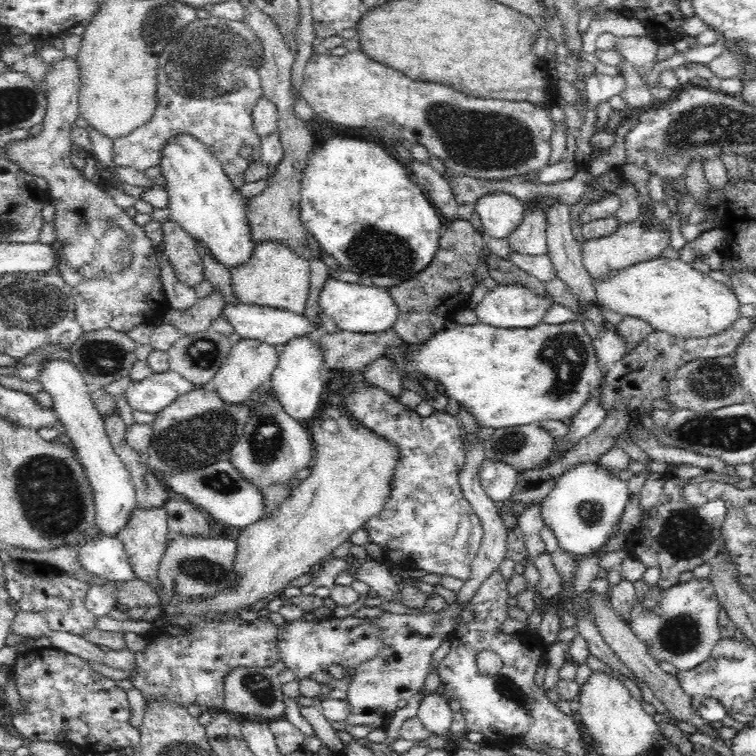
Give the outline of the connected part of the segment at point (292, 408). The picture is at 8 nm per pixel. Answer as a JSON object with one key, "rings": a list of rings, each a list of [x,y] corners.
{"rings":[[[298,336],[280,349],[279,361],[272,373],[269,385],[277,395],[284,411],[297,423],[308,425],[317,416],[325,381],[320,372],[325,368],[323,352],[316,336]]]}

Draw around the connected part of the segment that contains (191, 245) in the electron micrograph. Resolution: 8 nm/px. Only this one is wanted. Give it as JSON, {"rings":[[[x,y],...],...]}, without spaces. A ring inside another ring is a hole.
{"rings":[[[168,220],[161,226],[164,252],[174,267],[176,278],[191,287],[205,278],[204,263],[198,255],[197,242],[178,223]]]}

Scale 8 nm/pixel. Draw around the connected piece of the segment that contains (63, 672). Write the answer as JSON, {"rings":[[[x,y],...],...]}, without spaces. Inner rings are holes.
{"rings":[[[35,647],[19,653],[11,665],[11,671],[20,697],[28,701],[22,704],[25,708],[23,717],[11,717],[10,713],[6,715],[7,723],[17,736],[32,741],[44,740],[56,743],[62,739],[70,739],[72,746],[81,750],[82,754],[104,753],[126,746],[134,748],[140,742],[141,732],[138,727],[132,727],[129,723],[132,712],[126,691],[116,686],[117,681],[92,669],[88,660],[52,647]]]}

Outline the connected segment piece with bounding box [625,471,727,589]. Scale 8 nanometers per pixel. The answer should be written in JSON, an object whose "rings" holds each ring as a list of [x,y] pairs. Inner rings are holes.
{"rings":[[[708,471],[690,480],[680,479],[675,474],[668,474],[660,503],[642,515],[640,527],[627,534],[626,553],[633,559],[640,560],[647,568],[658,566],[661,573],[656,583],[661,588],[667,589],[678,585],[680,574],[709,563],[721,552],[723,546],[721,528],[727,514],[725,503],[722,500],[709,501],[694,508],[688,505],[682,497],[684,486],[690,482],[721,480],[722,476]]]}

